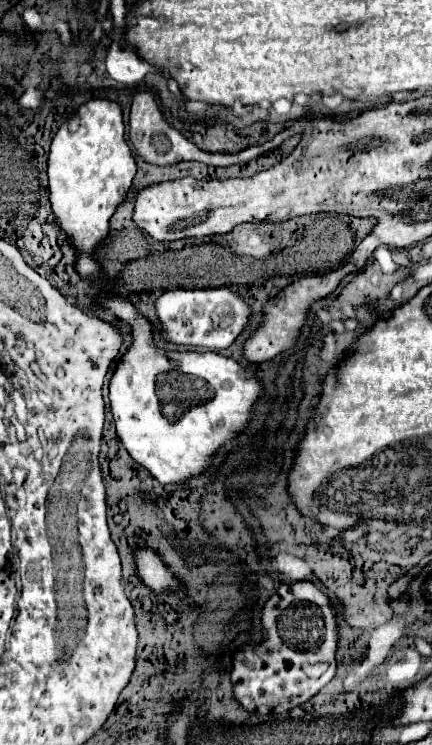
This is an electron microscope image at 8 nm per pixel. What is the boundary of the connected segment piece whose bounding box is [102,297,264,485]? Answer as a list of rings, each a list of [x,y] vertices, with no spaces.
[[[116,297],[116,299],[104,299],[102,301],[102,307],[104,309],[110,309],[116,317],[120,317],[122,321],[130,323],[132,325],[132,333],[134,333],[134,343],[130,347],[130,351],[122,357],[122,361],[118,363],[118,369],[114,371],[112,375],[112,381],[110,381],[110,409],[112,409],[112,415],[114,415],[114,421],[116,421],[116,433],[120,437],[120,441],[124,443],[124,447],[128,449],[128,453],[132,455],[132,459],[136,463],[140,463],[142,467],[146,467],[162,485],[170,485],[170,483],[186,483],[190,481],[192,477],[200,477],[202,473],[206,473],[206,469],[212,465],[212,457],[224,447],[226,441],[234,439],[236,435],[244,433],[244,429],[248,429],[248,423],[252,419],[252,407],[256,403],[256,399],[260,397],[260,393],[264,391],[262,383],[250,373],[246,371],[240,363],[236,363],[234,359],[230,357],[224,357],[224,355],[218,355],[218,353],[168,353],[164,355],[164,351],[160,351],[156,347],[156,341],[152,339],[152,331],[150,331],[150,323],[136,311],[136,307],[132,305],[132,301],[128,299],[122,299],[122,297]]]

